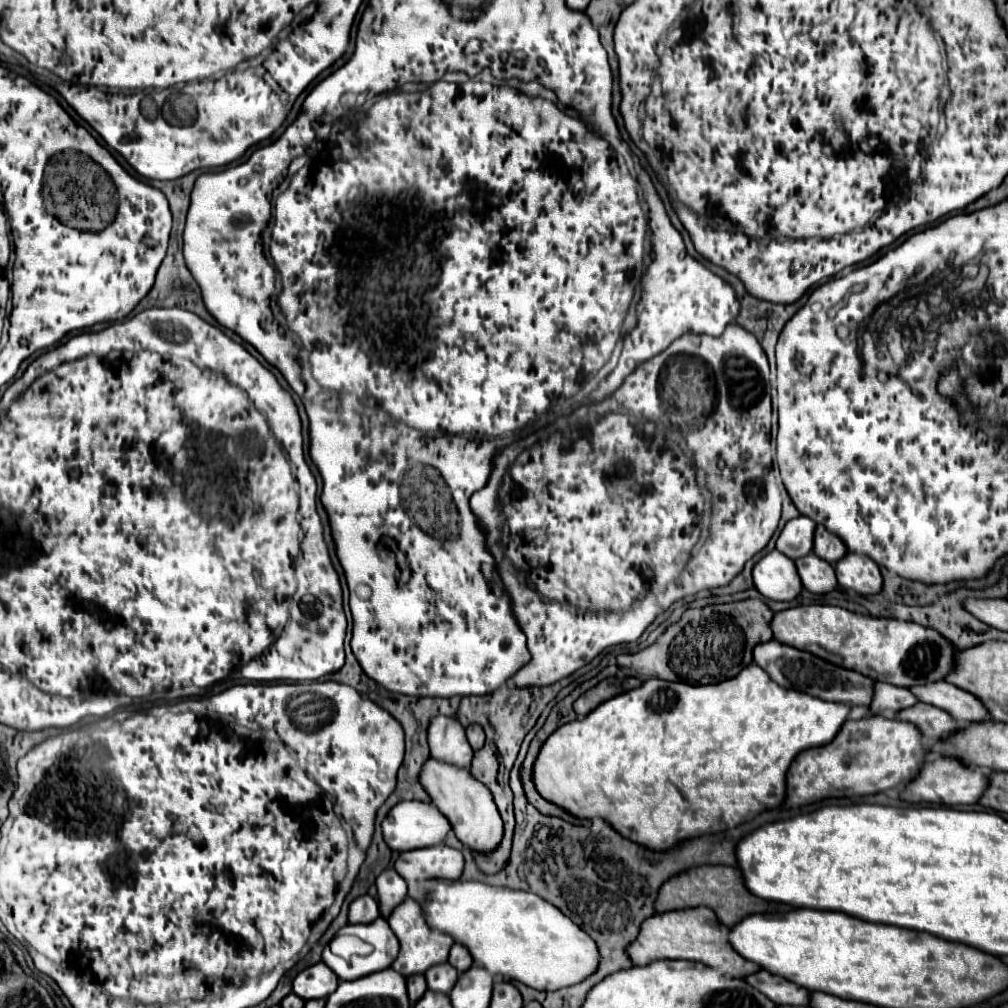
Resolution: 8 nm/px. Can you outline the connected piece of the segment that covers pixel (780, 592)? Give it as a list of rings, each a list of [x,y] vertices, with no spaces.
[[[778,550],[768,552],[760,562],[756,562],[752,576],[758,592],[770,600],[790,602],[802,590],[794,560],[788,560]]]

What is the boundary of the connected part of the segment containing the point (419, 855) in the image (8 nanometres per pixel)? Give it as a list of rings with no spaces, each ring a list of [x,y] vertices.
[[[438,844],[430,848],[402,852],[394,866],[396,872],[406,880],[426,880],[426,878],[456,880],[462,874],[464,858],[460,850],[454,850],[446,844]]]

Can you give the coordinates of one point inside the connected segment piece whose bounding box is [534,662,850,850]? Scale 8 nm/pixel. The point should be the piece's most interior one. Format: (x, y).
(666, 761)

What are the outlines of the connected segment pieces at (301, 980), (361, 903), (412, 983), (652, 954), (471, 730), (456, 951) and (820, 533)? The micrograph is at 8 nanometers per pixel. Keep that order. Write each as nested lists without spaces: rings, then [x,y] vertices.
[[[324,962],[304,968],[294,978],[294,992],[302,1000],[328,998],[328,994],[332,994],[336,990],[336,986],[338,986],[338,976]]]
[[[370,894],[358,896],[352,904],[350,904],[350,922],[352,924],[368,924],[372,920],[376,920],[380,914],[376,900]]]
[[[414,974],[412,978],[406,978],[406,986],[408,986],[408,998],[410,998],[412,1004],[418,1002],[422,998],[422,994],[428,990],[422,974]]]
[[[704,906],[670,910],[670,912],[662,912],[662,914],[654,914],[652,918],[646,918],[640,926],[640,934],[636,936],[636,942],[628,944],[628,956],[636,966],[646,966],[660,958],[694,960],[736,978],[742,978],[760,970],[758,964],[754,968],[754,962],[744,960],[740,954],[732,950],[732,946],[728,944],[728,928],[718,922],[716,914],[710,908],[704,908]]]
[[[472,724],[466,728],[466,736],[468,736],[468,742],[474,750],[482,748],[484,746],[484,730],[480,724]]]
[[[454,944],[452,950],[450,950],[450,956],[448,956],[448,962],[458,970],[458,972],[464,972],[472,966],[472,956],[468,954],[468,950],[460,944]]]
[[[816,526],[814,534],[814,554],[824,558],[826,562],[836,564],[844,554],[848,552],[846,544],[832,532],[828,532],[824,526]]]

